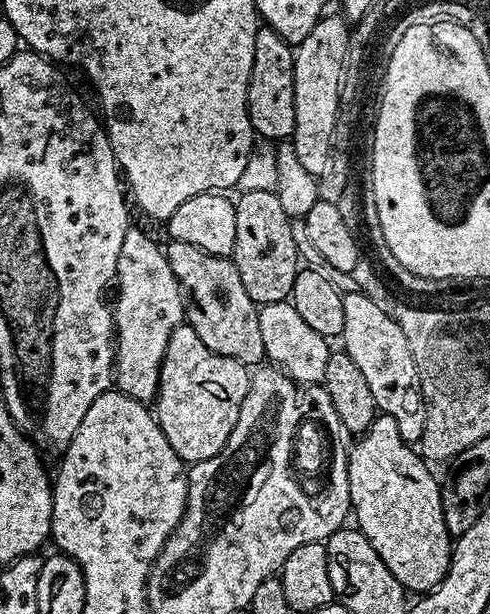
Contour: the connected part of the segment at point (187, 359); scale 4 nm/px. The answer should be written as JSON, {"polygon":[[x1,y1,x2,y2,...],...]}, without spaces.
{"polygon":[[187,322,173,331,161,363,155,415,167,442,171,442,175,454,179,454,186,465,215,458,215,454,227,446,227,438,231,438,231,430,235,430,235,422,239,422,243,398,247,398,250,375,250,369,235,358,207,350]]}

